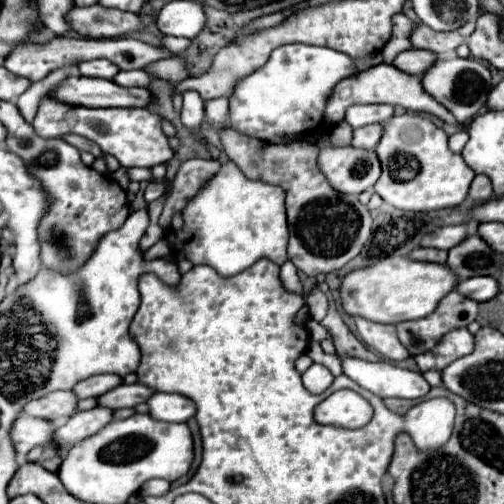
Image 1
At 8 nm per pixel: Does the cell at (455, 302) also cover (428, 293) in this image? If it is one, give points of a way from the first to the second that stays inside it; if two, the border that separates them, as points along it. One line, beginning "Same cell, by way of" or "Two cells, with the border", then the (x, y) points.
Two cells, with the border (397, 324), (402, 323), (402, 321), (429, 317), (438, 308), (438, 305), (441, 304), (442, 299), (448, 293), (457, 289)

